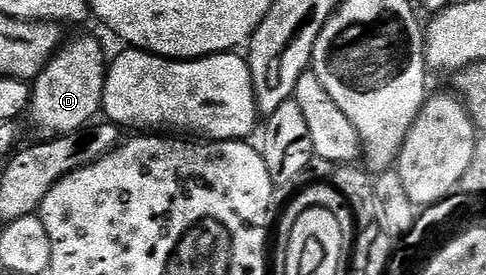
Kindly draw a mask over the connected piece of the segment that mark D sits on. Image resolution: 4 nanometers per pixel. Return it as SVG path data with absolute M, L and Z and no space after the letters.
M75 38L64 41L55 54L35 79L31 88L29 119L43 136L72 134L74 130L84 129L100 113L103 105L103 88L107 79L108 63L103 62L103 46L95 38Z

